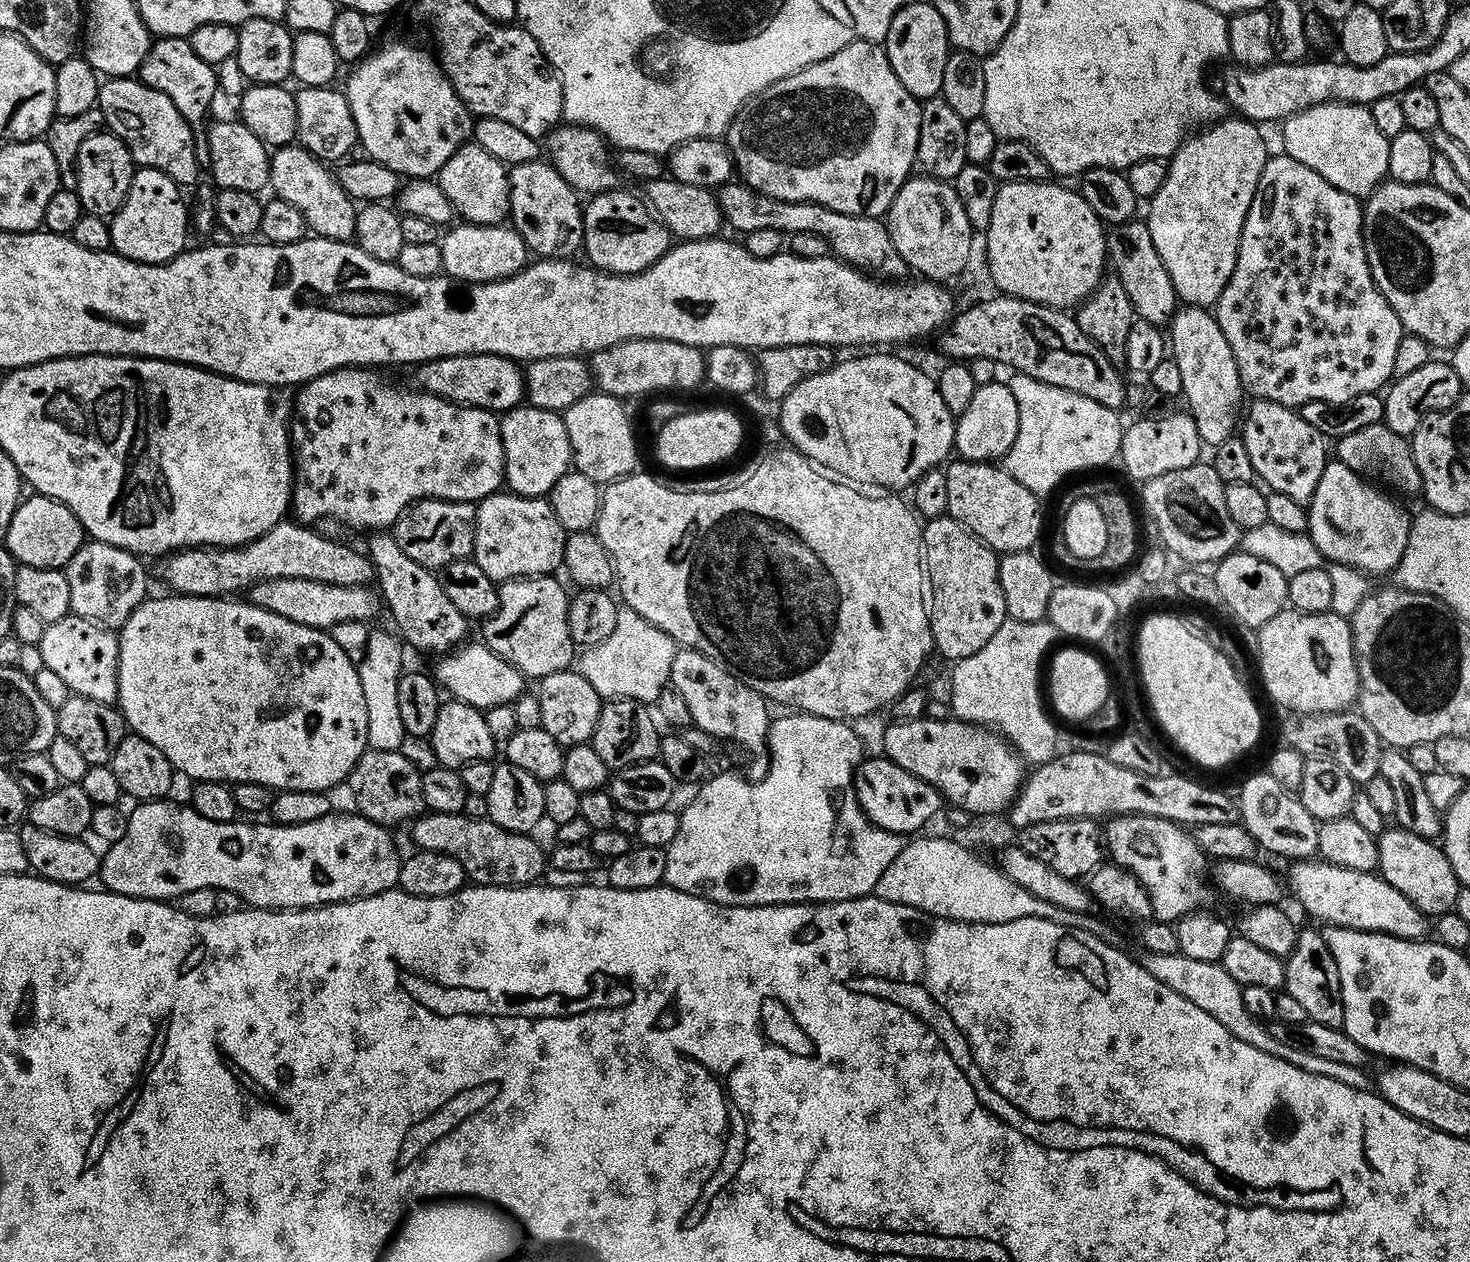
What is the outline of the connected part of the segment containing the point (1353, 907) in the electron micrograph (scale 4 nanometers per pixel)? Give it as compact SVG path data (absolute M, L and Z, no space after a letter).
M1301 860L1293 863L1288 872L1288 880L1297 898L1314 919L1321 920L1325 926L1356 924L1358 931L1379 928L1382 933L1396 936L1399 940L1415 942L1429 939L1428 931L1434 925L1433 921L1417 910L1395 883L1376 874L1353 872L1327 862L1316 863Z

